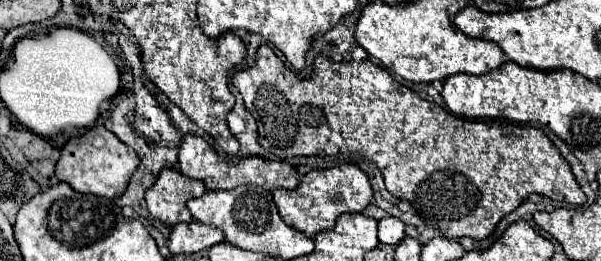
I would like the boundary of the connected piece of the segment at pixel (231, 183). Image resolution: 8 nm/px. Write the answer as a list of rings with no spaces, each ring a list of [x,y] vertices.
[[[187,133],[179,143],[179,171],[191,179],[199,179],[205,183],[207,189],[235,189],[239,185],[261,185],[267,191],[285,187],[295,189],[299,185],[299,175],[293,165],[287,161],[269,161],[261,157],[245,157],[239,163],[227,163],[219,153],[199,135]]]

